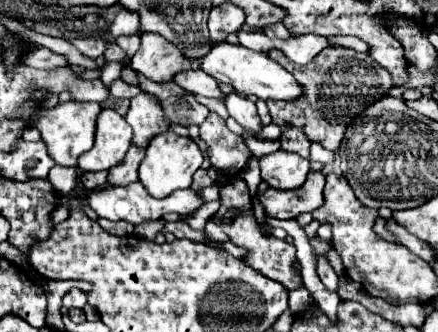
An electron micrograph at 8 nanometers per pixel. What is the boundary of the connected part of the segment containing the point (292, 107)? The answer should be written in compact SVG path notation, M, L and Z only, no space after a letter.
M326 48L306 66L290 62L280 50L268 50L266 54L274 62L282 64L302 86L302 98L296 98L294 102L266 102L272 122L278 124L282 132L290 128L300 128L312 142L320 142L326 150L332 152L336 152L342 144L346 126L350 126L350 122L354 122L354 118L358 118L358 114L366 110L366 106L372 106L374 100L388 96L392 88L388 70L382 70L382 66L378 66L378 62L370 58L370 54L360 54L350 48Z

